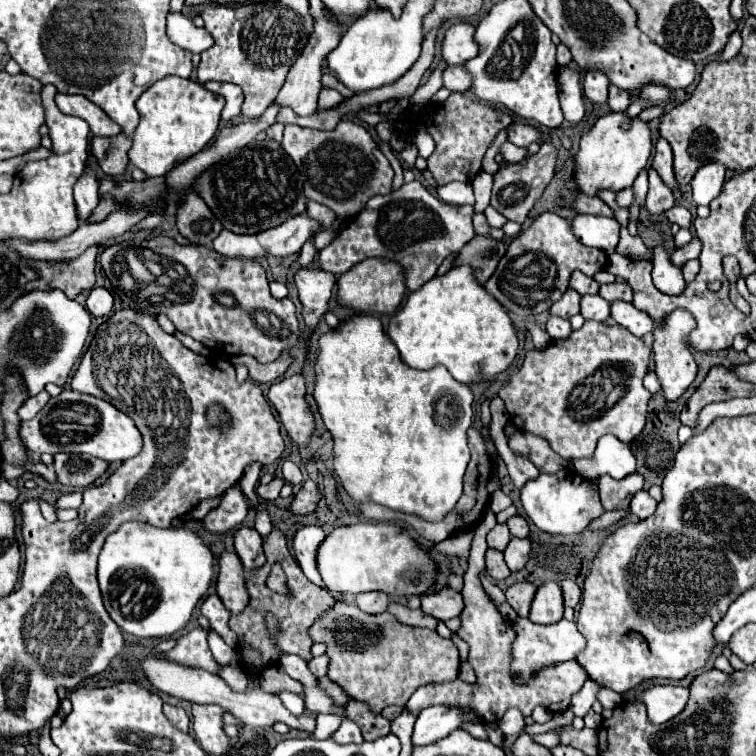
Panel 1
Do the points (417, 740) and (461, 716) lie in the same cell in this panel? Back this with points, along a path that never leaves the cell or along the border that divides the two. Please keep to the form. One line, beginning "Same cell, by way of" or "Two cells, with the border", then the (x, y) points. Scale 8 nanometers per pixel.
Same cell, by way of (439, 729)

